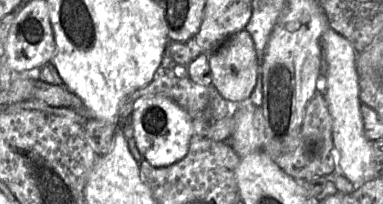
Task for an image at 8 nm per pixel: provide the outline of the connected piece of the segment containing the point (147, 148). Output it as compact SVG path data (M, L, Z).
M155 96L134 101L131 114L133 137L143 159L154 167L167 167L182 160L194 134L190 115L172 100Z

